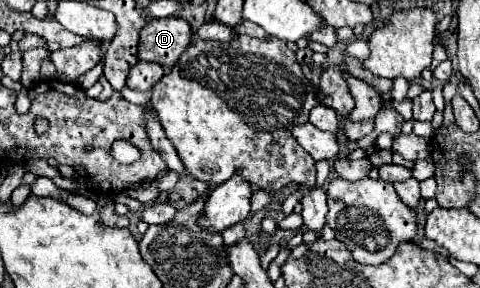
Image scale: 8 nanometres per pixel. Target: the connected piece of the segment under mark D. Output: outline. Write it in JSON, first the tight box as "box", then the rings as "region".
{"box":[139,17,191,69],"region":[[[177,17],[151,19],[139,39],[139,59],[171,69],[191,43],[191,27]]]}

